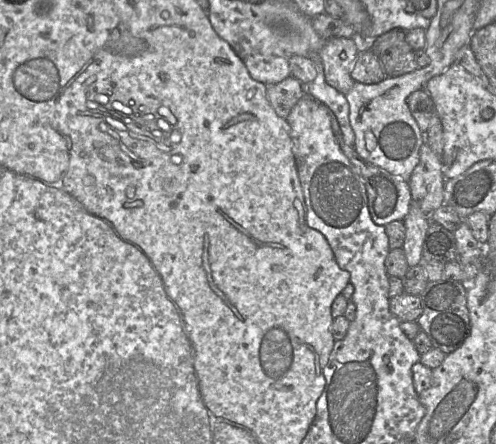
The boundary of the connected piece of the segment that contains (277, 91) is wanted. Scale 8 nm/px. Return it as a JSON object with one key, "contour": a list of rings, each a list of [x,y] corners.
{"contour":[[[292,75],[283,81],[267,85],[267,99],[278,116],[286,119],[296,103],[305,95],[304,85]]]}

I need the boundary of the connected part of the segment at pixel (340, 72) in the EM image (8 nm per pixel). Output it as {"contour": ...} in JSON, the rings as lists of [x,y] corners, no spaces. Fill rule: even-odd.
{"contour":[[[357,37],[332,38],[326,40],[319,52],[326,82],[343,94],[347,94],[355,83],[350,72],[361,46],[362,41]]]}

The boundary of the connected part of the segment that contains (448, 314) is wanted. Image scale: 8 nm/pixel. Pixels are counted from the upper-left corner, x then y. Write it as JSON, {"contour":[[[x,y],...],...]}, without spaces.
{"contour":[[[438,280],[429,281],[420,295],[423,311],[416,322],[429,337],[432,347],[446,355],[459,348],[469,334],[467,292],[468,283]]]}

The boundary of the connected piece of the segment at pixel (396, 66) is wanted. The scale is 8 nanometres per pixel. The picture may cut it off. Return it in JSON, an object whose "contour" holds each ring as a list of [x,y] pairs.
{"contour":[[[392,29],[367,44],[379,59],[387,77],[398,77],[418,67],[414,49],[406,40],[406,32]]]}

